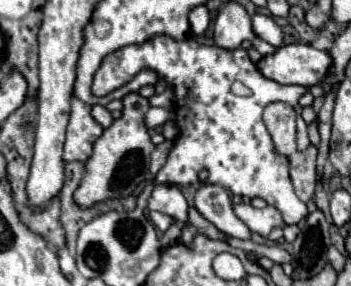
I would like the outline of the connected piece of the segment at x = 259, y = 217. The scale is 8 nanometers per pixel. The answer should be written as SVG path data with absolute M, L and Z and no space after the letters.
M236 204L234 212L252 232L260 234L262 238L266 238L274 226L284 224L280 212L274 206L266 206L262 210L258 210L258 208L250 206L250 204Z

